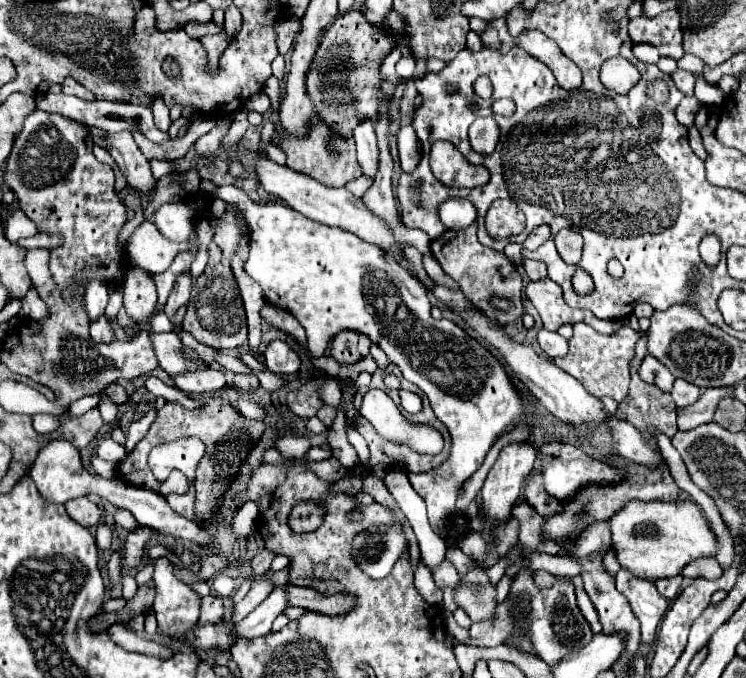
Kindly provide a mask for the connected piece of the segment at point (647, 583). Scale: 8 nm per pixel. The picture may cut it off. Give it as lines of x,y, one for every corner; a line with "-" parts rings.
620,568
616,574
616,588
624,594
632,606
634,616
642,626
642,642
652,644
656,638
656,628
662,616
666,614
668,602
660,596
654,582
648,578
638,578
630,570

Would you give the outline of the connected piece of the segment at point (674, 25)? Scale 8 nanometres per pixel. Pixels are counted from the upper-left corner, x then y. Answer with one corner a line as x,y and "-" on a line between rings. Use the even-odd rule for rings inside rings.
666,10
652,20
630,20
630,38
634,42
648,42
658,48
660,56
679,60
684,56
680,15
676,10

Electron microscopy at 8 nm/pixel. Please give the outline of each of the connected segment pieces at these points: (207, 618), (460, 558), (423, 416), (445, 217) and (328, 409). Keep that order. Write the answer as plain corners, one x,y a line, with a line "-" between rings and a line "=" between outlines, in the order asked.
202,596
202,606
200,606
200,618
198,618
198,624
212,624
212,622
218,622
222,620
222,614
224,614
224,604
218,596
=
448,546
446,560
456,566
458,574
466,574
466,570
470,570
470,562
472,562
472,558
466,556
458,546
=
422,398
422,410
418,412
418,414
404,414
404,418
410,422
410,424
426,424
426,426
434,426
436,428
436,424
438,424
438,420
434,418
434,412
432,412
432,408
430,408
430,404
428,404
428,398
=
448,198
438,206
438,216
446,228
460,230
476,220
476,208
464,198
=
328,405
322,406
320,410
318,410
316,416
327,426
331,427
335,417
336,412
338,412
339,408
334,408

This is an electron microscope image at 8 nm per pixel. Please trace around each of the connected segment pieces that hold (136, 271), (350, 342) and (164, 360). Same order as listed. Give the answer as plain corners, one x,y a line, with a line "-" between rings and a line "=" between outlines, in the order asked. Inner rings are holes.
130,266
124,282
124,308
128,316
138,324
146,324
156,310
156,298
152,274
140,266
=
340,332
332,342
330,354
338,364
354,364
370,354
370,346
372,342
358,332
=
148,332
152,346
154,346
154,354
158,358
158,366
168,372
168,374
180,374
186,370
204,370
208,368
206,364
200,362
192,362
188,358
182,356
180,350
180,340
174,332
164,332
164,334
156,334
156,332

